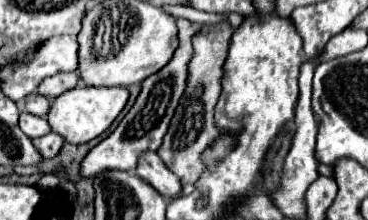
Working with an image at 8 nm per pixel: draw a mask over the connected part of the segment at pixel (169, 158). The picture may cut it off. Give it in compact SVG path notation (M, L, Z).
M227 21L217 25L201 25L199 35L193 35L193 59L189 61L189 83L171 119L163 145L157 151L163 163L179 177L183 185L195 183L201 177L201 173L205 171L201 155L207 147L211 147L217 141L217 135L221 135L221 131L217 131L215 127L215 105L221 95L221 75L225 75L221 67L225 65L231 35L233 27Z

